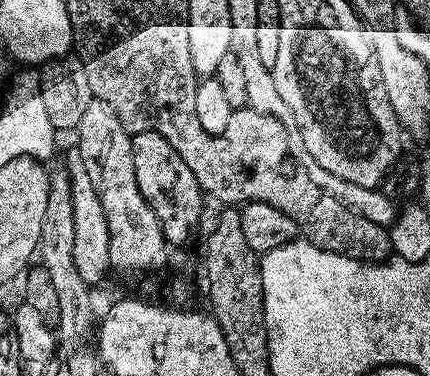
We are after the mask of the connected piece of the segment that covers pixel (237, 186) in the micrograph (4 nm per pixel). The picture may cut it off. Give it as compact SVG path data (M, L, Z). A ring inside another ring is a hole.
M242 109L232 110L225 132L210 134L195 126L195 118L183 118L183 134L187 134L183 138L187 146L179 146L179 155L181 160L187 158L185 164L197 176L204 195L212 194L217 201L227 202L223 204L273 204L273 208L285 212L297 224L306 241L358 262L385 262L392 257L388 227L374 223L317 187L305 168L290 155L284 119L257 110L251 114L244 114ZM191 138L199 138L199 142L191 142Z

